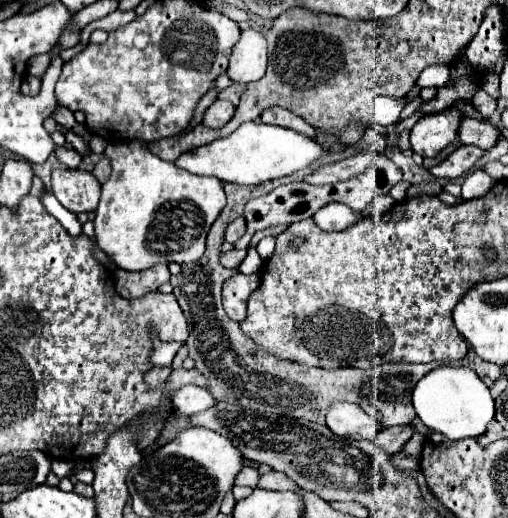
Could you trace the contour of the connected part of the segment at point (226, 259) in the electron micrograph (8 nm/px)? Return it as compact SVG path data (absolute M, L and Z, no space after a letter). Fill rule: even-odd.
M232 249L232 251L220 255L220 263L222 263L224 267L228 267L228 269L238 269L240 263L244 261L244 257L246 257L246 251L244 251L244 249L242 249L242 251Z

